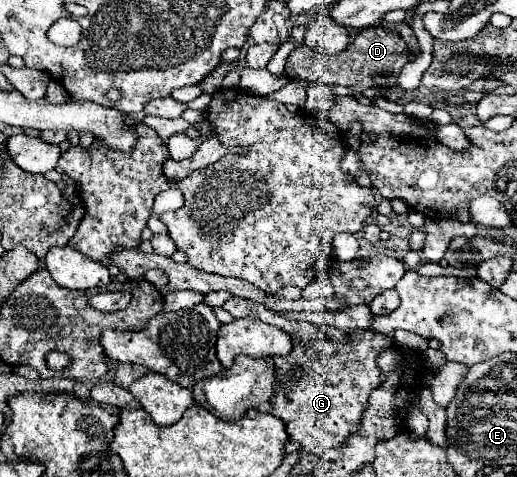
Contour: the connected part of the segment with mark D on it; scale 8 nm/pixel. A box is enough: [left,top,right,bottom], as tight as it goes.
[286,24,408,92]

